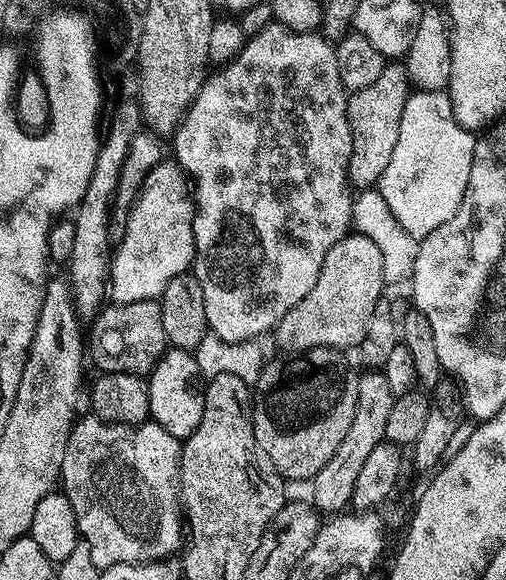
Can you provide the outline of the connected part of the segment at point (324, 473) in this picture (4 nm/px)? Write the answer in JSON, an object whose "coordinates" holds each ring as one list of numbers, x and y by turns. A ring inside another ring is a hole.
{"coordinates":[[366,369,358,375,358,388,356,389,356,413,352,417,352,425,348,425,348,433,344,433,344,441,340,441,340,449,332,453,328,465,320,469,312,480,314,486,314,499,312,503,319,512,342,513,350,507,352,489,356,489,356,477,360,469,376,445,380,445,386,437,384,425,388,422,388,412,392,409,395,396,392,388,388,386,388,377,380,369]]}

